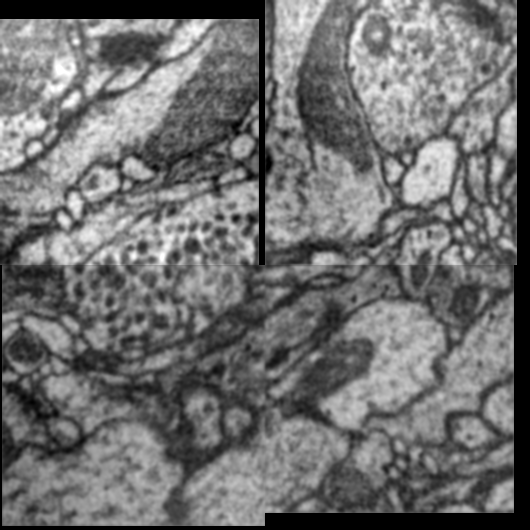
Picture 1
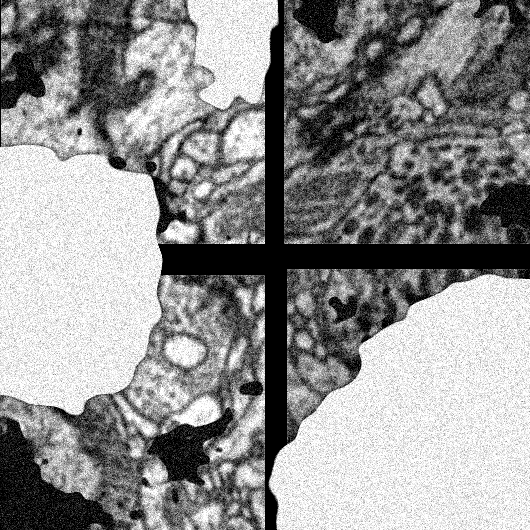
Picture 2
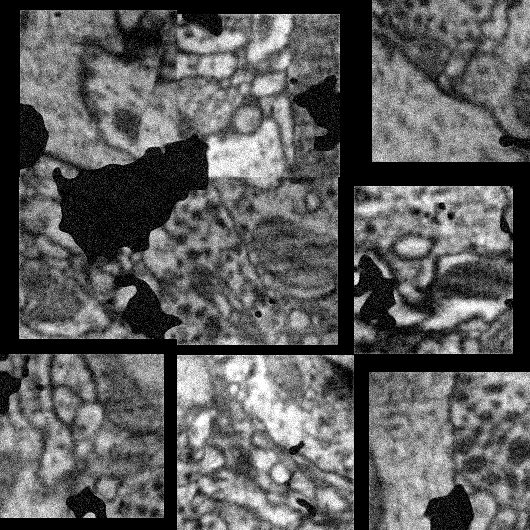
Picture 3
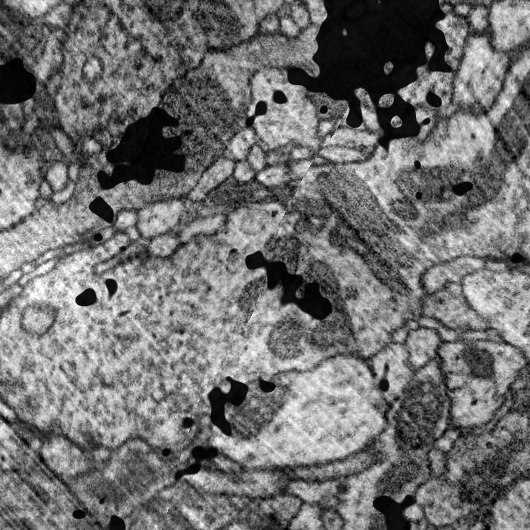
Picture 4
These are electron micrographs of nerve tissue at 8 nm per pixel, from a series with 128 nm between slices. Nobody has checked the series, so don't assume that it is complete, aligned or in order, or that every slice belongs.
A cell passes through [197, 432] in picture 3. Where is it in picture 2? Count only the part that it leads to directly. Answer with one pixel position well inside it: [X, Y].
[428, 94]

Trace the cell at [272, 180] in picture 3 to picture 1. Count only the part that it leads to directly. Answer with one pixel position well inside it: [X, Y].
[100, 185]

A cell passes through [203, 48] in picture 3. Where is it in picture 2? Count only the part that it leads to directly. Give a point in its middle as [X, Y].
[255, 473]

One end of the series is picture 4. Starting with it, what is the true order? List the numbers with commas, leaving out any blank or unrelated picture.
4, 1, 2, 3

